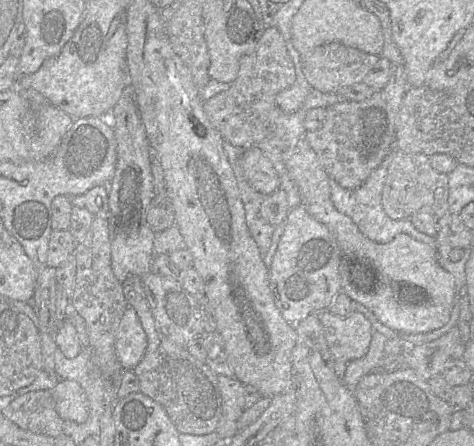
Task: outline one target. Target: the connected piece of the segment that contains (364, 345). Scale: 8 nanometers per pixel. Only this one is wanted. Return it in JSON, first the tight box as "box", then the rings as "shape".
{"box":[318,310,373,363],"shape":[[[323,310],[318,313],[318,317],[336,362],[348,363],[366,353],[373,328],[362,313],[354,311],[346,317],[341,317]]]}

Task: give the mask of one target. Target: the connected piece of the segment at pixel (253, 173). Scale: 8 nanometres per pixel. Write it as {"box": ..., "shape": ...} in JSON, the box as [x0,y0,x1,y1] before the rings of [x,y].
{"box":[242,146,280,196],"shape":[[[258,146],[243,151],[242,167],[248,182],[264,196],[279,189],[280,178],[270,160]]]}

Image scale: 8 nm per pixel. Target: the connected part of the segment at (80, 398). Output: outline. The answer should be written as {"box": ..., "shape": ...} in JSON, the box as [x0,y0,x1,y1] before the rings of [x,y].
{"box":[51,379,88,423],"shape":[[[59,379],[51,390],[55,409],[63,421],[83,423],[88,417],[84,389],[76,381]]]}

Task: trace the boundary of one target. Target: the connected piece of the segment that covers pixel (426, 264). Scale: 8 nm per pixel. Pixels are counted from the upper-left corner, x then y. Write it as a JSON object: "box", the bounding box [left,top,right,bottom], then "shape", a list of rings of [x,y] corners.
{"box":[285,137,457,333],"shape":[[[304,137],[287,156],[285,166],[299,189],[301,204],[307,213],[325,225],[338,244],[341,291],[348,293],[351,300],[366,307],[383,325],[397,332],[427,333],[444,326],[450,320],[457,294],[455,280],[438,263],[435,247],[419,242],[407,234],[398,234],[386,244],[376,243],[364,236],[348,216],[335,208],[330,194],[330,177]]]}

